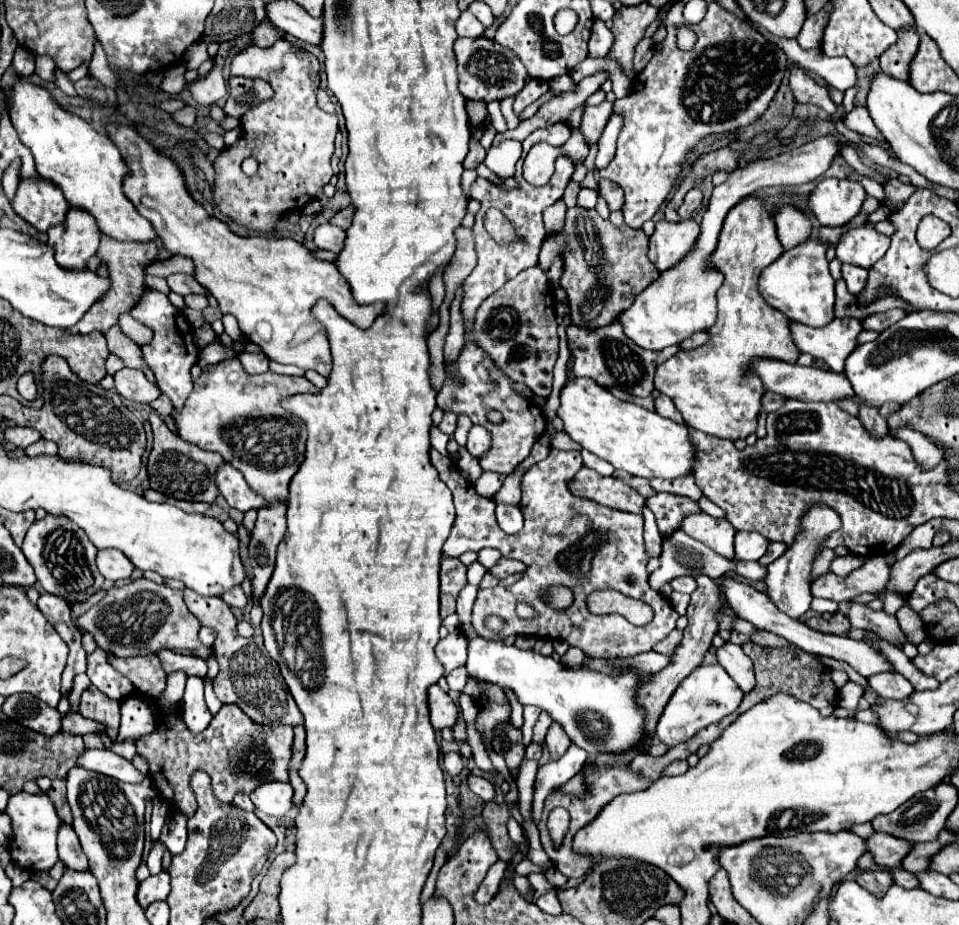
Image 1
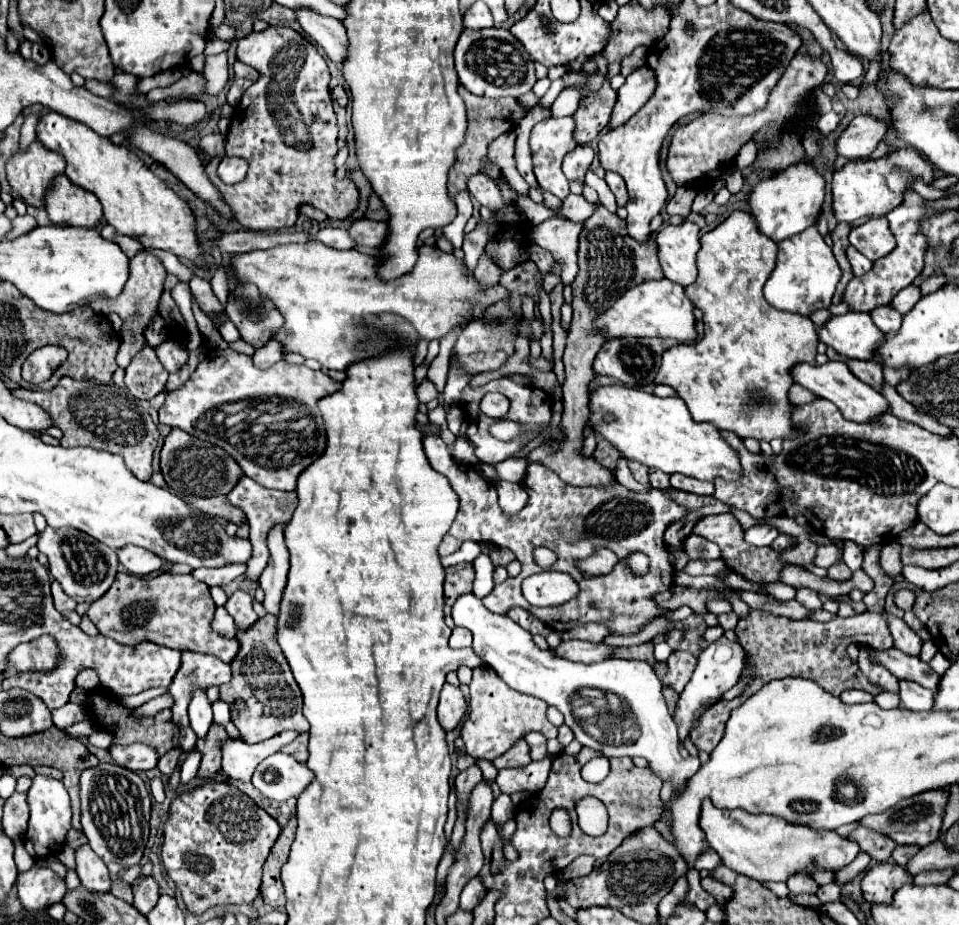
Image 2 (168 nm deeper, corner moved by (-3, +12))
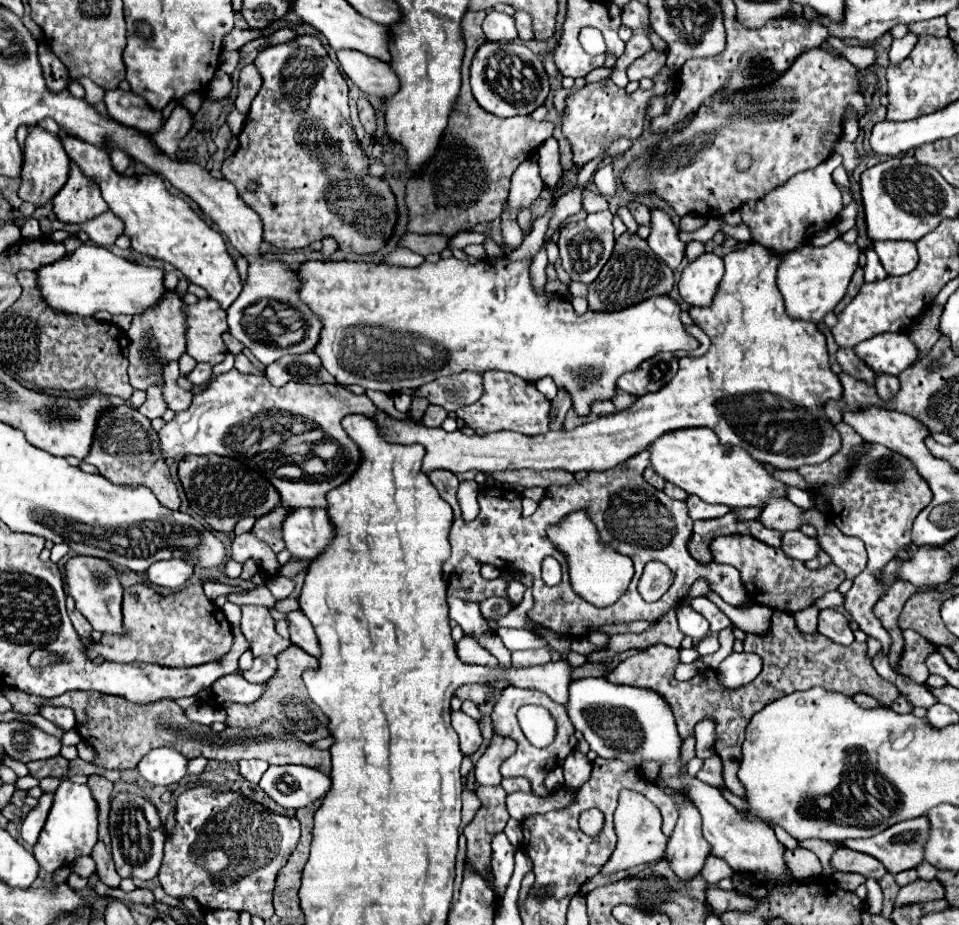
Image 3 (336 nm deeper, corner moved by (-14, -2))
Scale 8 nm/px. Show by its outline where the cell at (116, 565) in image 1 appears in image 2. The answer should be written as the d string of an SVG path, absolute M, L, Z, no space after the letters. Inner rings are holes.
M127 545L123 549L117 551L117 557L119 557L119 563L131 573L131 575L147 575L147 573L153 573L153 571L159 571L161 569L161 557L157 557L153 551L147 551L147 549L141 549L141 547L133 547L133 545Z

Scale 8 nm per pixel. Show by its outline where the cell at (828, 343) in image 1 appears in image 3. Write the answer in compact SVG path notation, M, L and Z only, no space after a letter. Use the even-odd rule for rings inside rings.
M880 333L854 347L858 359L862 359L876 373L898 375L910 367L916 359L916 347L906 333Z

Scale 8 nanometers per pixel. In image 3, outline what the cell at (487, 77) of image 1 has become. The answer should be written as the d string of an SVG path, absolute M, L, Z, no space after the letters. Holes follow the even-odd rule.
M484 43L470 65L472 95L482 109L498 117L530 115L548 97L548 75L540 55L522 43Z

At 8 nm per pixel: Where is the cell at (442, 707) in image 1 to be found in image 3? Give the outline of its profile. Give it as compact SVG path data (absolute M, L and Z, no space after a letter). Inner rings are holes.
M452 711L452 727L460 737L460 749L464 755L470 755L480 747L482 735L476 719L466 715L464 711Z

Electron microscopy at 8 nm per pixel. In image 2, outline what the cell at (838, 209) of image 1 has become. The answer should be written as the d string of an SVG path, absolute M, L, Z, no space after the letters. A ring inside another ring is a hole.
M913 147L895 149L881 159L849 161L833 175L835 217L843 223L851 223L861 217L885 217L889 211L901 205L907 191L913 191L915 179L921 179L925 185L931 185L935 181L935 175L933 165L929 165L929 161L925 161Z

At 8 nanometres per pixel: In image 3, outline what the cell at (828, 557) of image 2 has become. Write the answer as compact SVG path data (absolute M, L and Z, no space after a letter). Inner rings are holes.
M724 535L712 541L710 551L714 555L716 563L732 565L740 571L742 583L748 591L748 597L754 603L780 609L780 611L800 611L810 607L818 597L822 597L826 591L838 589L838 585L844 581L844 573L836 565L826 565L816 571L810 571L804 567L802 561L788 559L780 555L780 549L770 547L758 539L752 539L748 535Z

